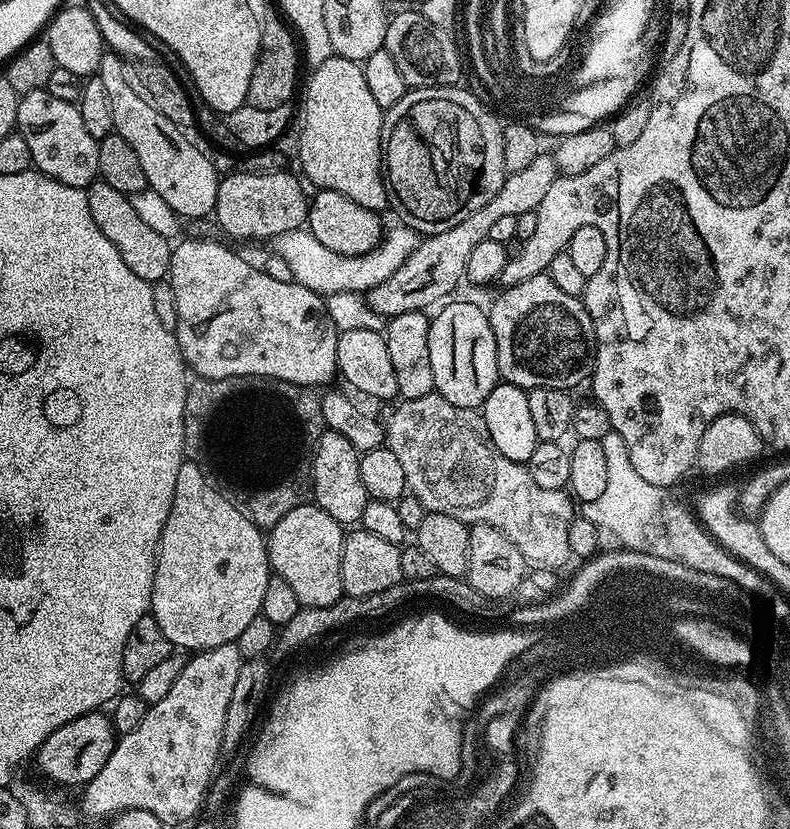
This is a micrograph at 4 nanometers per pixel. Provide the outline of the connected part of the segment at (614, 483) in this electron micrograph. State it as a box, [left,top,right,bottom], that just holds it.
[594,432,662,549]

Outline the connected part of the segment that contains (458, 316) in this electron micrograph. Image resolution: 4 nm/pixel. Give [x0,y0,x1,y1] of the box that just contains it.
[430,300,500,409]

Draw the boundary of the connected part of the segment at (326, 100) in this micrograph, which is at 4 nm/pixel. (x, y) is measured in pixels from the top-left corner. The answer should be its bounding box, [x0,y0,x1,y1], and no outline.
[298,54,390,214]

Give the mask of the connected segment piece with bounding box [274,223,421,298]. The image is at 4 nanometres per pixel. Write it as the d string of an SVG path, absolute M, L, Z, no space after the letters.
M397 223L395 227L389 227L381 236L380 244L366 254L334 254L334 250L322 246L322 242L318 242L318 238L314 238L314 234L309 232L307 227L295 228L275 237L274 252L293 270L295 283L314 290L322 297L327 298L339 292L366 294L374 286L386 282L386 278L390 278L420 244L421 237L416 229L401 223Z

